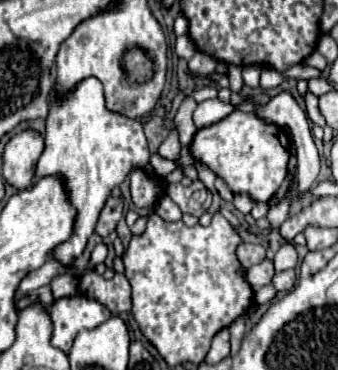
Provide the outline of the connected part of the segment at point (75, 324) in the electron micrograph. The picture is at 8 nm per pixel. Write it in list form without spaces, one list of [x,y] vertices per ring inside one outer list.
[[[84,295],[54,301],[54,305],[50,307],[50,315],[54,323],[52,345],[62,349],[64,353],[70,353],[68,349],[82,329],[94,329],[112,317],[112,313],[104,305]]]

